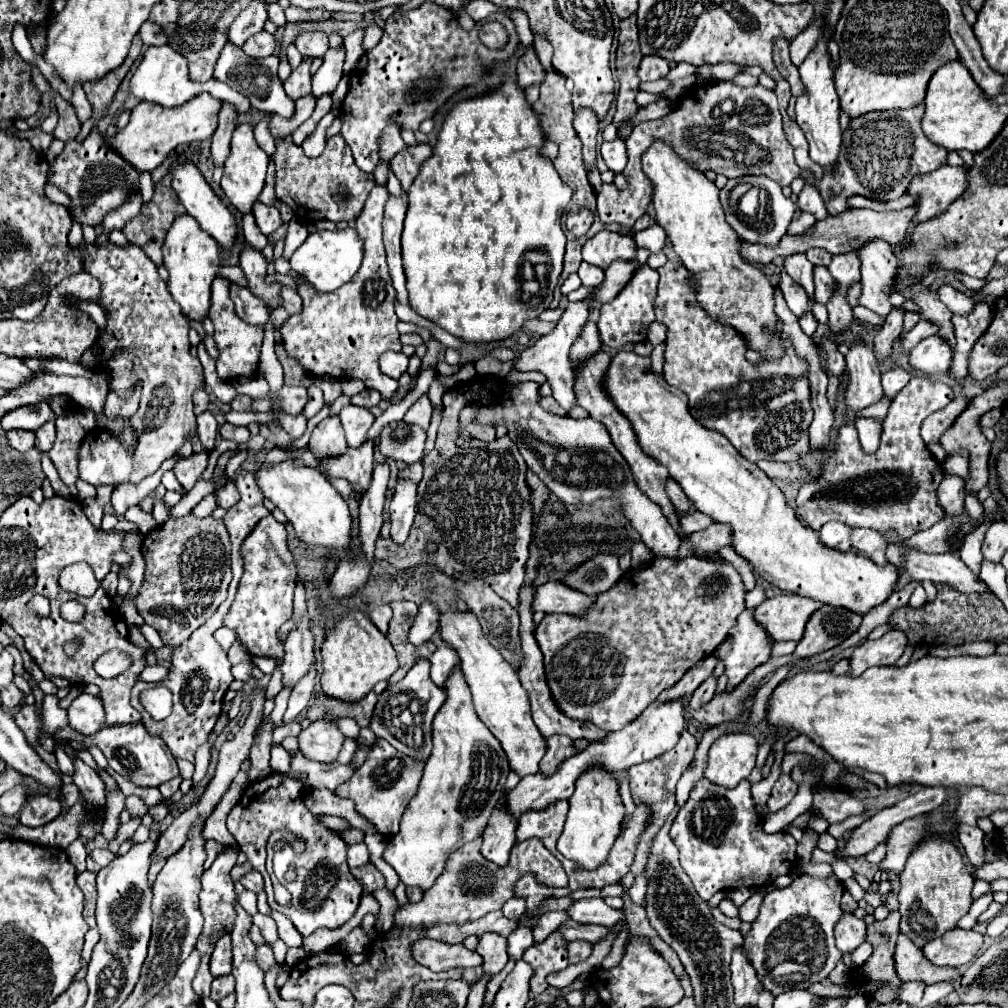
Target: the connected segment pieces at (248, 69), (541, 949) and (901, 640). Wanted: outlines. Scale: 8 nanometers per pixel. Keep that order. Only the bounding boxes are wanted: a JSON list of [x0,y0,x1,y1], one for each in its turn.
[[214,42,294,118],[524,932,568,994],[850,630,908,676]]

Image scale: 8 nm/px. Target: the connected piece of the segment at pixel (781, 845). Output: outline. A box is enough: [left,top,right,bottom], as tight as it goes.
[670,778,796,900]

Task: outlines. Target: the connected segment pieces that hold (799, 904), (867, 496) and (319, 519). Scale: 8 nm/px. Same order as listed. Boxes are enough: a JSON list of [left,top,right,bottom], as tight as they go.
[[744,874,844,996],[798,376,954,538],[256,460,352,552]]

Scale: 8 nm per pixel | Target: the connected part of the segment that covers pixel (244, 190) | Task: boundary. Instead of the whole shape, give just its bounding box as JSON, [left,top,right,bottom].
[222,124,268,214]

